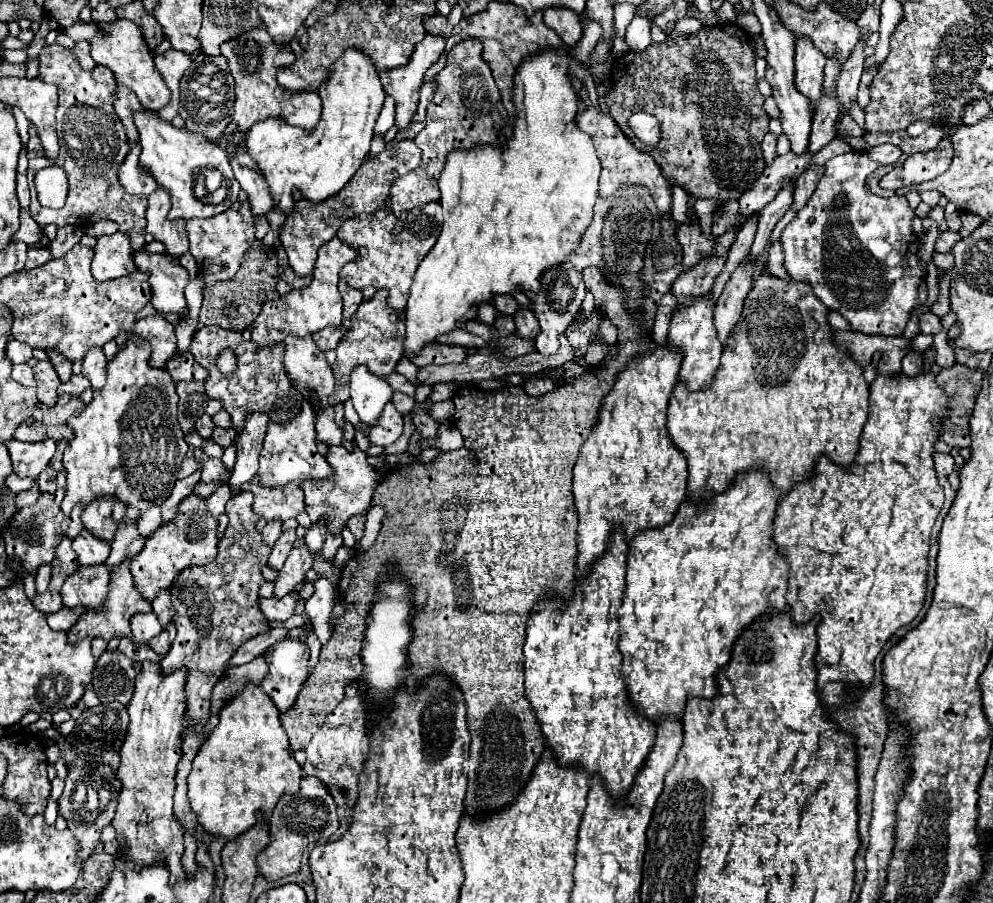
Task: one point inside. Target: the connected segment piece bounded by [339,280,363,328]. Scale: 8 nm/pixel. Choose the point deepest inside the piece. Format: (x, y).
(352, 298)

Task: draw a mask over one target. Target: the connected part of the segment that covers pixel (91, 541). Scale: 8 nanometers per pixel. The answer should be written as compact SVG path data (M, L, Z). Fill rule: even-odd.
M81 530L79 536L73 540L73 550L81 566L99 566L107 560L111 544L95 538L89 530Z

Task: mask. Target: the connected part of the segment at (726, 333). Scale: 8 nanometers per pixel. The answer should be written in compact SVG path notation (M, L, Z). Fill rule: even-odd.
M745 260L733 274L731 280L727 282L723 294L719 296L715 304L715 330L717 338L727 348L727 338L731 336L735 322L739 322L741 310L743 310L743 300L747 298L751 286L753 286L753 276L755 276L755 266Z

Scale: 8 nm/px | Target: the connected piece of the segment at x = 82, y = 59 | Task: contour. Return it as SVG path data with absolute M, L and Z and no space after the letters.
M85 40L77 42L75 48L71 50L71 54L75 56L75 60L79 62L79 66L81 66L83 70L93 70L93 68L95 68L95 62L93 62L93 58L91 58L89 52L91 52L91 44L85 42Z

